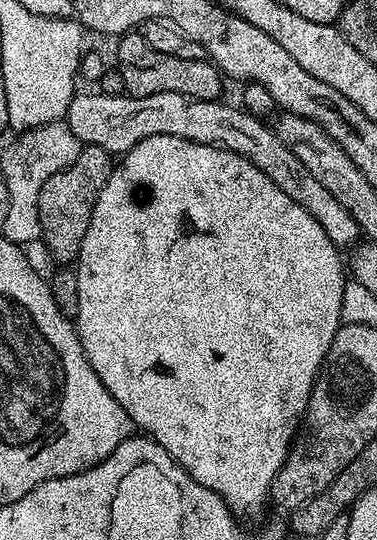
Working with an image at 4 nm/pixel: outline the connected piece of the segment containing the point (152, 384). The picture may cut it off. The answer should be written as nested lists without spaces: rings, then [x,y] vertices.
[[[157,134],[153,138],[145,138],[141,142],[137,142],[137,146],[122,153],[120,160],[123,161],[120,164],[118,161],[112,167],[107,181],[103,183],[103,189],[97,194],[89,224],[83,234],[83,240],[79,243],[79,251],[73,260],[73,265],[75,264],[75,316],[73,315],[73,323],[75,331],[79,334],[79,347],[83,349],[85,358],[91,364],[91,369],[95,371],[99,381],[105,386],[105,390],[123,407],[125,414],[129,414],[132,425],[136,429],[142,430],[150,439],[162,446],[194,480],[201,482],[201,486],[216,492],[230,506],[236,517],[259,516],[263,512],[263,503],[268,503],[271,495],[273,478],[277,478],[277,470],[281,470],[288,452],[291,451],[291,445],[300,431],[301,421],[307,414],[309,394],[312,386],[315,385],[315,377],[318,376],[319,368],[323,365],[325,354],[329,350],[331,339],[335,337],[335,331],[341,327],[339,314],[341,312],[341,290],[345,283],[344,261],[339,261],[339,252],[335,249],[330,234],[323,229],[324,225],[316,220],[313,214],[309,214],[300,204],[293,202],[293,198],[289,198],[289,194],[282,192],[270,178],[261,174],[261,170],[257,170],[257,166],[253,166],[251,162],[229,150],[189,142],[185,138],[173,138],[169,134]]]

